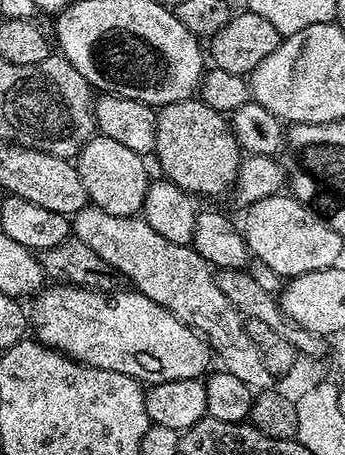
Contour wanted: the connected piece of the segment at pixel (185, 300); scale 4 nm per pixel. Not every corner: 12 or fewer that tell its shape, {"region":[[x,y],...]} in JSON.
{"region":[[91,206],[73,237],[208,341],[256,394],[274,373],[212,265],[139,215]]}

